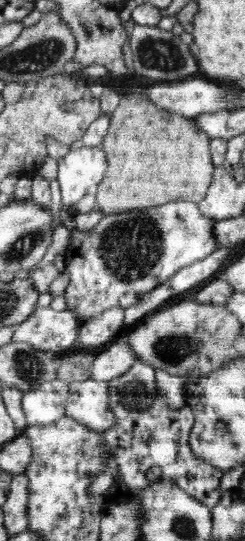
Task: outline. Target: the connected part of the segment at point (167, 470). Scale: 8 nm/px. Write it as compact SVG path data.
M135 361L121 377L115 377L109 384L109 409L115 416L115 425L104 432L106 442L111 449L111 454L119 462L119 474L123 477L124 484L129 489L145 489L149 481L157 481L158 478L168 477L176 481L181 491L187 492L194 499L201 501L206 507L213 509L219 505L223 491L220 489L221 476L223 471L211 466L208 462L201 461L195 457L189 445L189 435L191 433L195 416L193 410L187 405L181 409L169 409L164 393L159 391L155 381L155 369L150 364Z

